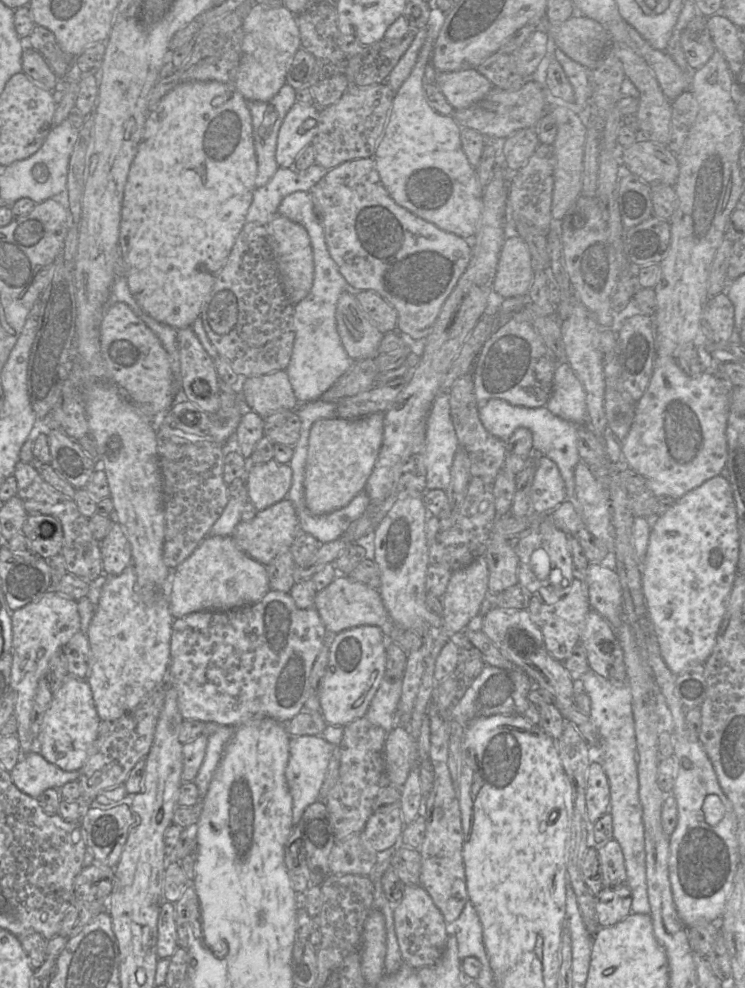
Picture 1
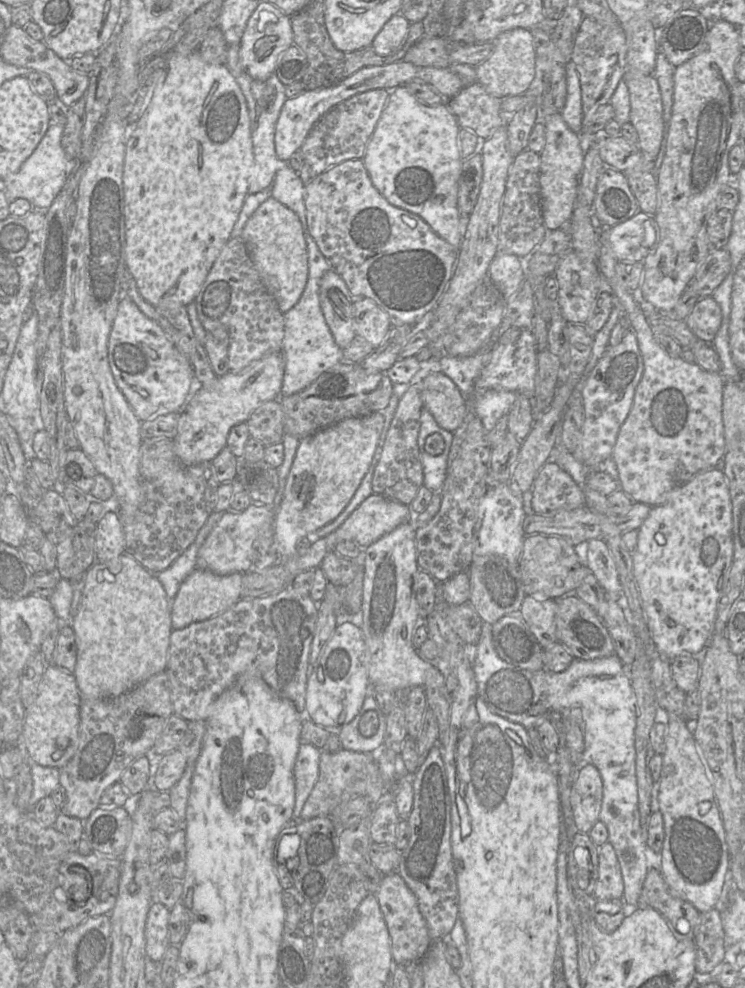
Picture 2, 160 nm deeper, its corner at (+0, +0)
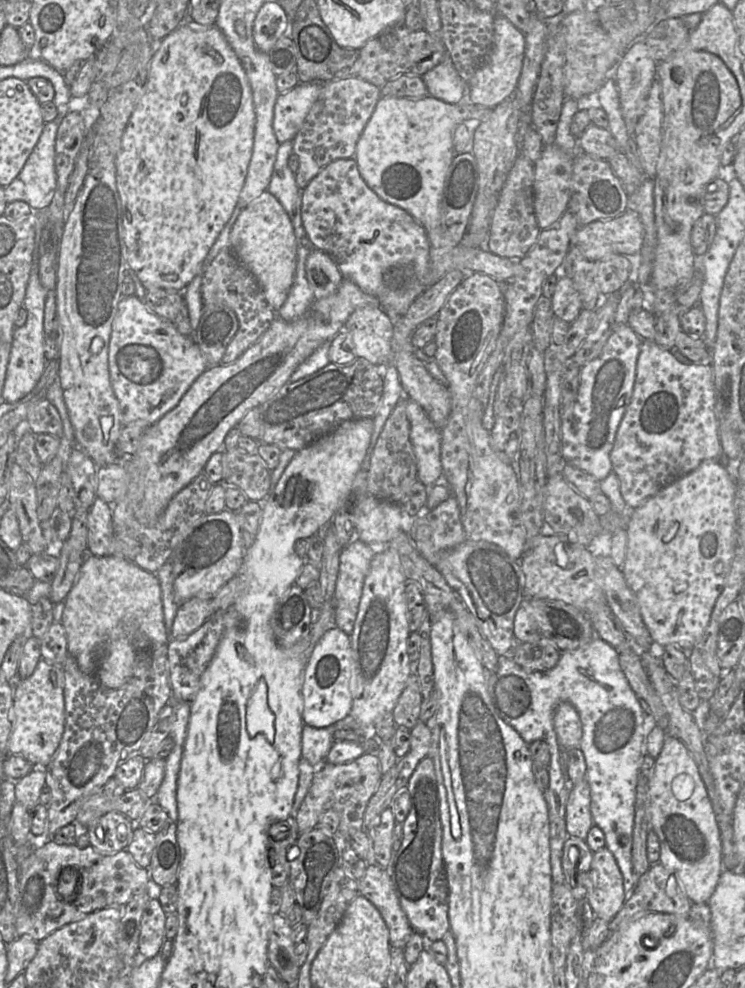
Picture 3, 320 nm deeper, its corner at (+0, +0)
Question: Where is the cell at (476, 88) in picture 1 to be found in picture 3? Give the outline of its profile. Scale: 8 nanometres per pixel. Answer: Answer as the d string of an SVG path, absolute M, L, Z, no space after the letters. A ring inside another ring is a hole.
M299 83L276 99L273 131L279 144L292 141L318 99L323 83Z

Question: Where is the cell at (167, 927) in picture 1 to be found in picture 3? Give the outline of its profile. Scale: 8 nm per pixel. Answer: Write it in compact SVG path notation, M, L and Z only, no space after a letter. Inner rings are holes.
M151 898L145 906L139 936L139 952L151 959L161 952L165 938L167 914L158 899Z

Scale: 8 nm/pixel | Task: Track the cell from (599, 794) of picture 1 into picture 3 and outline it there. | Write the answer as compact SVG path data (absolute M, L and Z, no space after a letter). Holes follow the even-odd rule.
M584 779L573 787L567 801L566 829L569 836L586 841L587 835L594 825L590 803L590 787Z

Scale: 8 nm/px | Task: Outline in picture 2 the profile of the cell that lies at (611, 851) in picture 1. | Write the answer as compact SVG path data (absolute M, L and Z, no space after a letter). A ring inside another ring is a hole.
M606 842L598 848L598 879L593 899L618 900L623 897L623 891L624 884L617 856L612 845Z

